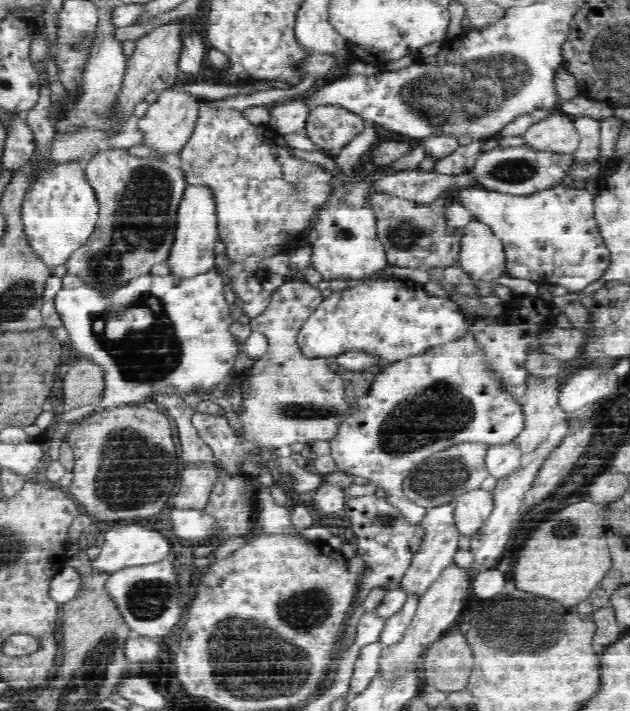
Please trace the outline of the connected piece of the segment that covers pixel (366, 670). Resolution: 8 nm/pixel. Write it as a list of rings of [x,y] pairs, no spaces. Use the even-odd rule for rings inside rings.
[[[376,642],[361,649],[361,653],[356,661],[354,674],[350,684],[348,684],[347,694],[360,694],[364,689],[368,688],[372,676],[378,672],[380,668],[382,646]]]

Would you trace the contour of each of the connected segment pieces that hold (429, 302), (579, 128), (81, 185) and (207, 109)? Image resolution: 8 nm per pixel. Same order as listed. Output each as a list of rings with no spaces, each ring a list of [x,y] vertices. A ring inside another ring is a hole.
[[[411,279],[372,281],[368,284],[361,282],[357,286],[335,291],[328,296],[303,324],[297,336],[297,343],[304,355],[309,357],[338,356],[347,350],[358,349],[376,351],[382,358],[394,362],[429,346],[460,336],[469,324],[464,320],[464,314],[452,302],[428,294],[423,284]]]
[[[590,116],[573,117],[579,141],[573,155],[578,162],[586,162],[594,171],[598,170],[600,159],[600,134],[602,121]]]
[[[80,164],[48,170],[30,188],[23,203],[23,226],[30,245],[48,267],[66,264],[78,248],[88,243],[96,229],[100,206],[95,189],[86,180]]]
[[[204,98],[199,101],[197,111],[192,132],[179,153],[181,168],[188,184],[208,184],[215,188],[219,239],[226,243],[230,257],[236,259],[234,266],[226,266],[222,270],[228,276],[234,294],[242,300],[242,312],[254,319],[268,308],[271,300],[270,293],[261,287],[267,271],[259,265],[259,260],[266,255],[284,253],[301,240],[303,230],[311,228],[315,210],[328,196],[328,179],[332,174],[322,173],[314,164],[304,160],[290,158],[282,138],[278,150],[265,144],[260,132],[262,127],[252,124],[244,116],[244,110],[220,106],[220,99]]]

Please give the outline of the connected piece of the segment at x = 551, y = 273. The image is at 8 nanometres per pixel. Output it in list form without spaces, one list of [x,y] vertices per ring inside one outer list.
[[[582,184],[574,188],[559,185],[526,197],[505,195],[484,187],[459,192],[459,201],[472,209],[479,222],[487,224],[503,243],[508,259],[506,275],[527,278],[539,286],[558,284],[564,286],[568,293],[582,292],[592,282],[602,279],[611,267],[612,255],[596,220],[595,198]]]

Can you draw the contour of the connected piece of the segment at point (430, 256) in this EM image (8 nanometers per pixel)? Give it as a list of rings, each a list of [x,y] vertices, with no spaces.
[[[378,194],[373,197],[377,212],[379,242],[392,266],[432,270],[438,267],[458,266],[465,226],[452,226],[448,221],[450,198],[440,196],[428,204],[410,203],[398,197]]]

